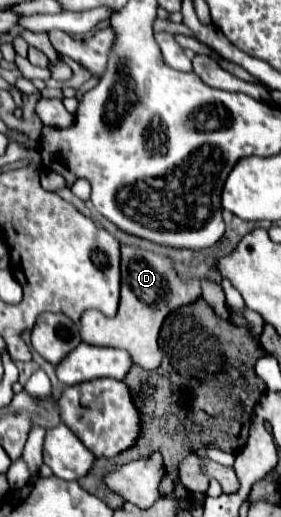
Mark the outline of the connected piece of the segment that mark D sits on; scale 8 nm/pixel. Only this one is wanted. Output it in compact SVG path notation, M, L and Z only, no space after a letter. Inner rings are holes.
M122 246L122 296L120 308L114 318L104 316L102 312L88 310L80 318L80 336L86 344L100 344L108 348L126 350L132 358L134 366L144 370L154 370L162 362L162 354L158 350L158 332L164 318L178 306L190 304L200 298L200 282L180 280L170 270L170 260L156 256L152 252Z

